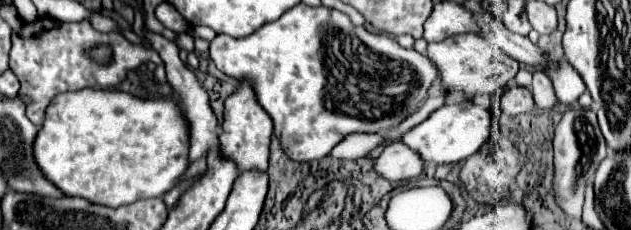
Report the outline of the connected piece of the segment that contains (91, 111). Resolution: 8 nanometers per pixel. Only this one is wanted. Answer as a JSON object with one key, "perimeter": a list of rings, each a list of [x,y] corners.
{"perimeter":[[[83,88],[77,92],[65,92],[65,94],[55,96],[47,108],[43,128],[39,130],[33,148],[35,148],[35,160],[37,160],[39,168],[43,170],[43,174],[49,180],[53,180],[55,186],[59,186],[63,192],[67,192],[67,196],[79,196],[79,198],[85,198],[89,202],[97,202],[97,204],[113,206],[113,208],[133,204],[133,202],[143,200],[143,198],[163,196],[165,192],[169,192],[173,186],[177,186],[181,182],[181,178],[185,176],[185,172],[189,168],[189,128],[185,128],[185,116],[181,116],[181,112],[177,112],[177,104],[173,104],[171,100],[145,100],[145,98],[137,98],[133,94],[117,92],[117,90]]]}

